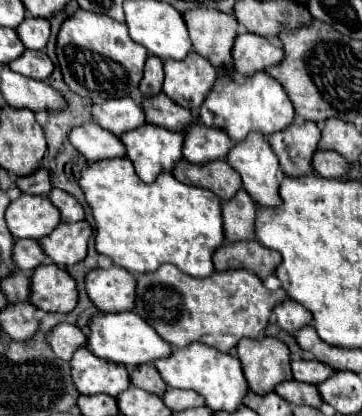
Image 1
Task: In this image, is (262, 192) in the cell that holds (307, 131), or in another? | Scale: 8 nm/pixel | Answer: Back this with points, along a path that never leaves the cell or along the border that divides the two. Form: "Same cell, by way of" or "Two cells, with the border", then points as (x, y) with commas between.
Two cells, with the border (267, 137), (267, 140), (269, 141), (269, 144), (271, 145), (273, 152), (275, 152), (275, 154), (278, 156), (281, 174)

